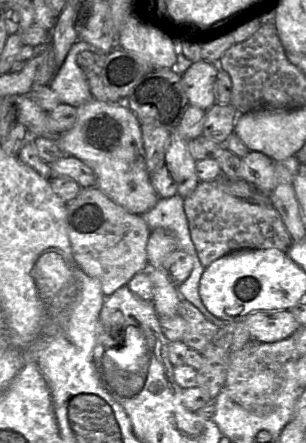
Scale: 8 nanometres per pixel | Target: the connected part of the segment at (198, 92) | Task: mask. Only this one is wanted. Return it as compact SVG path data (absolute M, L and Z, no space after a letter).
M201 60L192 65L182 74L182 85L189 104L207 111L215 101L215 81L218 64Z

